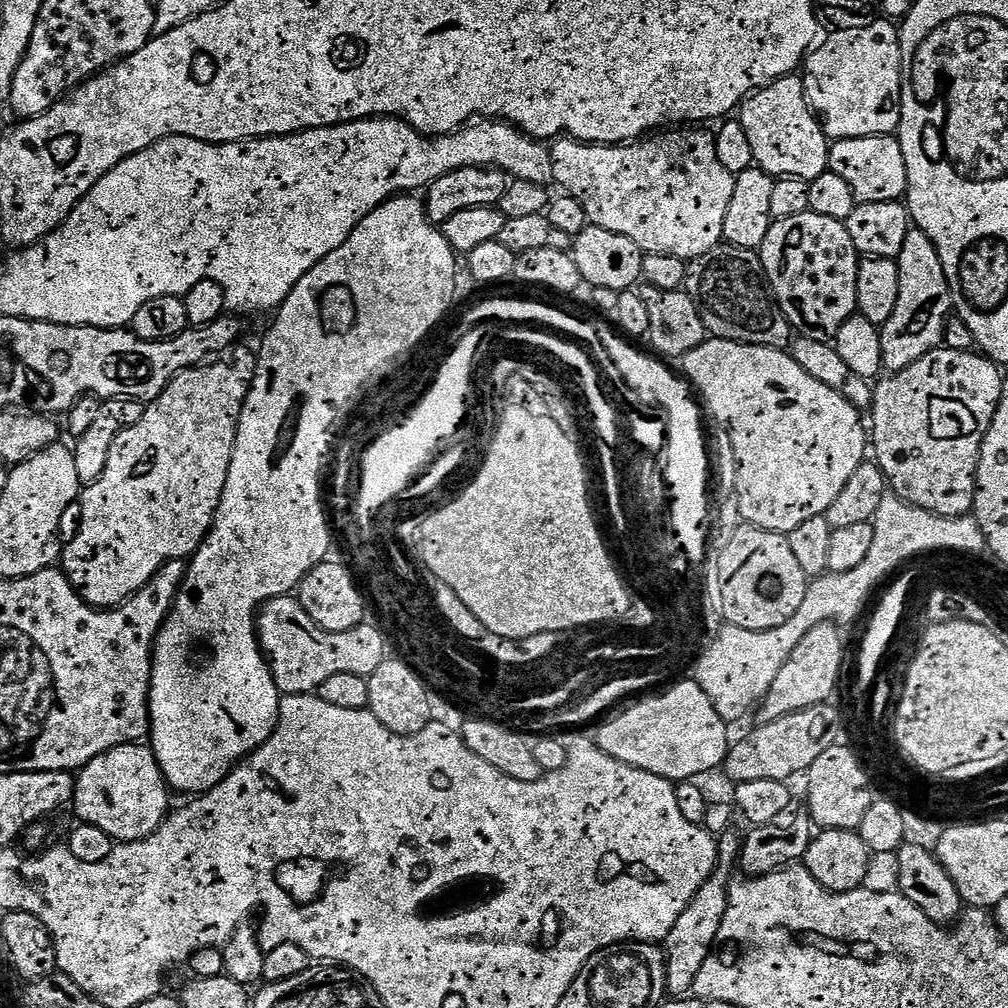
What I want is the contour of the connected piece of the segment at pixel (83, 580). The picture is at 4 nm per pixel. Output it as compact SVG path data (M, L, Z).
M233 347L227 353L226 358L216 358L211 362L197 364L194 368L187 368L185 372L179 372L165 386L164 393L145 407L142 418L138 418L138 422L134 422L134 426L122 430L122 434L118 434L118 438L114 438L114 446L110 446L110 458L106 462L106 470L102 470L100 477L81 491L78 501L80 525L77 526L72 541L63 545L62 571L68 577L72 587L76 589L76 593L90 607L101 610L120 607L138 590L146 587L150 578L154 578L154 574L158 574L158 570L163 564L168 564L171 560L187 561L198 551L202 542L208 537L208 531L216 520L218 506L222 502L222 490L226 486L226 474L230 474L230 458L234 454L234 442L236 441L236 431L242 414L242 406L246 402L248 391L252 388L252 379L256 373L257 353L253 349L251 352L248 348L240 347Z

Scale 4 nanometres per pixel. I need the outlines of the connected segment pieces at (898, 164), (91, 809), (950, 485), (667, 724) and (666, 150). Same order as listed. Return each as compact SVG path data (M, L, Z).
M895 135L835 141L828 153L828 163L831 172L850 186L861 204L900 200L908 191L906 158L902 158L902 146Z
M147 743L123 744L111 748L106 754L98 754L89 764L79 769L76 776L77 821L97 828L111 836L113 841L129 844L142 838L150 838L158 826L168 817L170 789L162 770Z
M941 346L932 352L927 352L922 358L918 358L918 362L906 366L906 370L885 375L875 385L870 407L870 414L872 414L872 424L870 420L870 444L873 449L876 447L874 460L875 463L880 465L880 469L884 471L887 487L895 495L899 496L901 500L939 516L966 516L973 511L976 503L976 467L980 461L980 447L990 430L992 419L1000 405L1000 395L1006 386L1006 380L1000 377L1000 372L1001 369L998 365L979 351L963 352L962 350Z
M689 678L681 684L665 687L655 696L645 696L635 703L627 705L625 712L617 711L613 720L605 719L599 725L600 749L620 762L626 762L638 770L646 770L650 774L658 774L662 778L673 782L692 782L703 772L712 772L721 767L728 756L730 739L728 740L729 721L723 720L710 698L706 694L704 685Z
M676 126L671 130L661 131L659 134L649 135L639 142L627 144L584 144L581 140L571 138L557 138L551 141L552 161L554 162L554 181L561 184L563 191L569 196L578 198L582 202L582 210L586 210L586 218L593 228L602 230L614 230L614 234L626 234L645 254L670 254L674 258L682 258L685 262L691 262L706 254L710 250L720 247L724 240L724 223L726 222L726 206L730 206L730 194L734 194L736 176L722 162L718 162L718 150L716 149L716 137L711 131L707 132L704 126Z

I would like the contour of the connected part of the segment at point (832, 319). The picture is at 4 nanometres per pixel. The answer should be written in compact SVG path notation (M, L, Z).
M811 211L794 214L794 218L773 220L758 251L768 287L772 289L776 303L784 311L785 318L792 323L793 329L800 336L810 339L835 341L838 330L842 330L842 322L846 322L857 311L858 266L861 257L850 238L847 223Z

